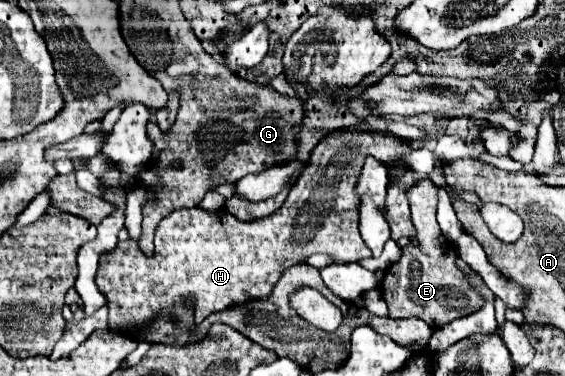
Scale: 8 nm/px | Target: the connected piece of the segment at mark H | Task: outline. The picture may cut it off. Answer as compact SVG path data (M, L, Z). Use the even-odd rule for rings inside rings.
M355 129L335 131L323 137L313 149L309 163L293 183L289 197L279 211L261 219L239 221L225 209L177 209L159 223L155 231L157 247L153 257L147 257L141 251L137 239L119 241L117 247L99 261L99 273L95 275L95 283L107 297L109 329L139 341L141 331L149 327L161 311L191 301L195 323L201 323L211 313L271 293L283 269L313 253L325 253L335 264L369 257L369 249L357 229L359 201L355 201L351 193L355 177L359 175L359 165L363 165L363 157L367 157L367 153L377 161L383 161L388 170L385 218L391 237L396 237L396 241L402 237L417 241L405 193L407 185L417 181L421 175L406 165L409 151L407 143L393 135L359 133Z

